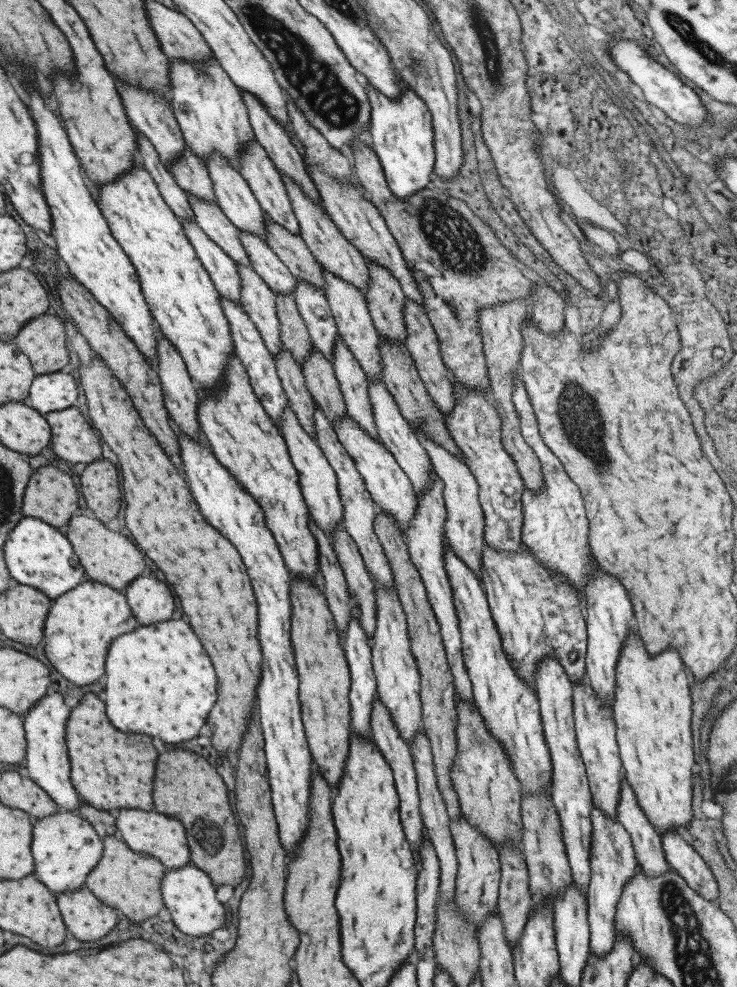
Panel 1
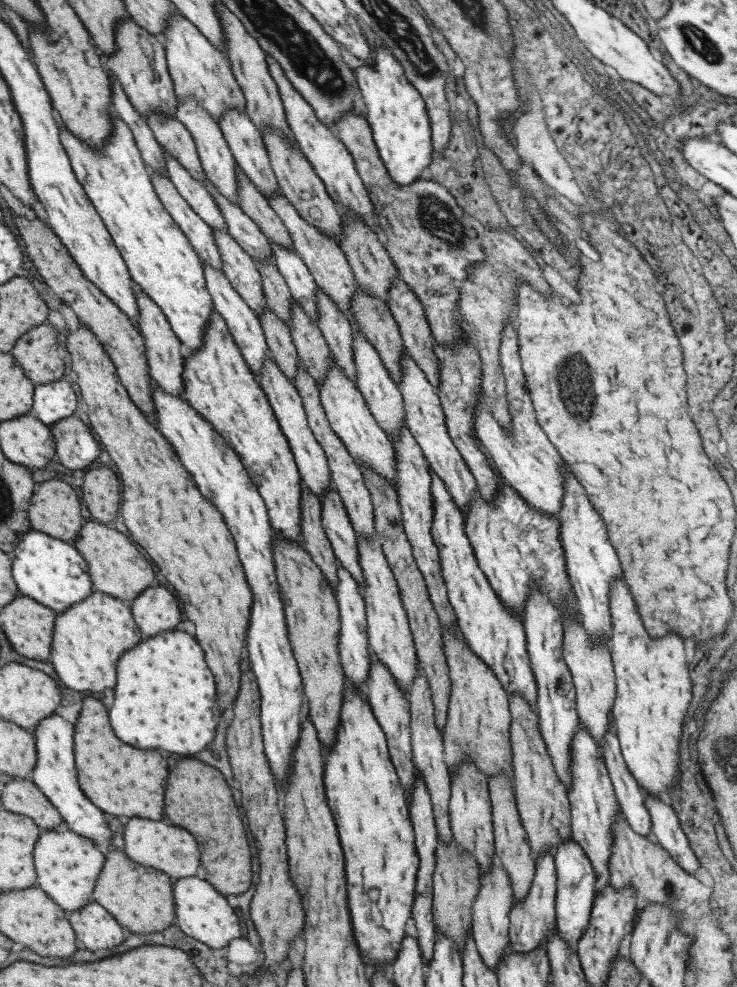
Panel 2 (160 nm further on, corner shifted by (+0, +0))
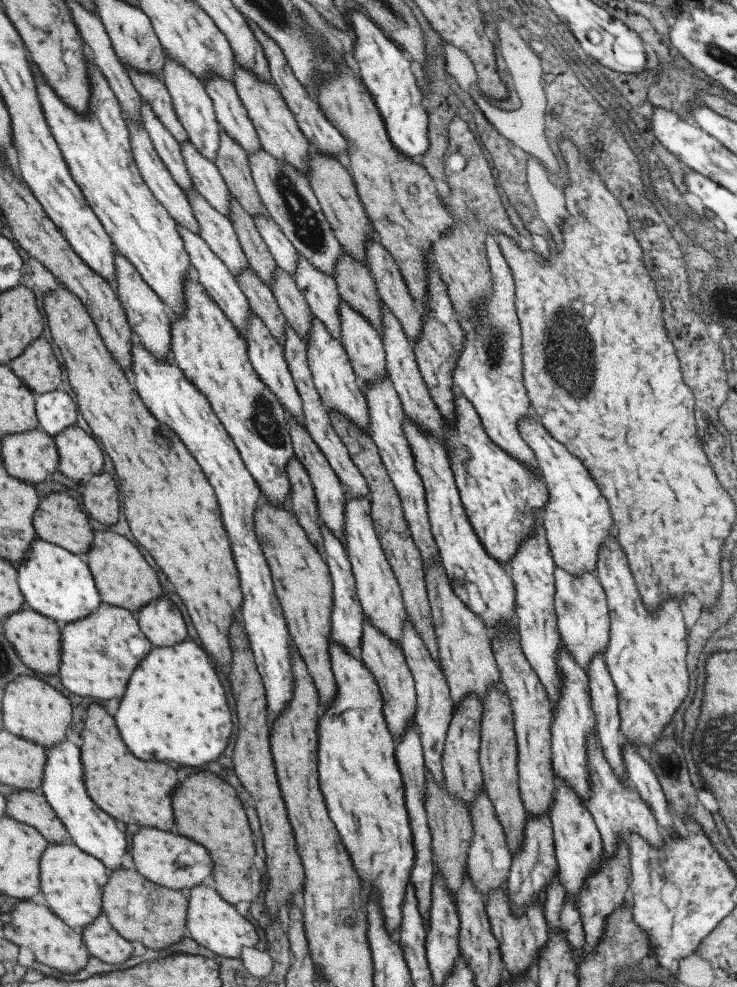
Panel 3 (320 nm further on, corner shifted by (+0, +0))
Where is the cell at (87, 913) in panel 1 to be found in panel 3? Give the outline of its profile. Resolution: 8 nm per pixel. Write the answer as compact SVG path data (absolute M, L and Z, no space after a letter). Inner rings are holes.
M102 912L91 924L81 928L79 932L88 954L97 960L105 964L121 964L129 960L131 950L133 950L131 943L119 936Z

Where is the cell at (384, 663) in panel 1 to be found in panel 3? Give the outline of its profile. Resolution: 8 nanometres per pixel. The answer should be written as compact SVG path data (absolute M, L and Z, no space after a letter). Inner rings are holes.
M367 497L346 498L343 510L343 537L345 537L345 552L348 556L356 597L365 617L370 620L374 629L379 629L394 643L400 644L402 624L406 610L402 603L400 588L393 577L392 568L389 566L383 550L380 548L371 521L370 499Z

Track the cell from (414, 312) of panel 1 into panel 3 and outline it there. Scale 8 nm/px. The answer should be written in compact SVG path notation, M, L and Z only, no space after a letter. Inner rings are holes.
M369 239L364 248L366 264L373 276L378 297L399 321L407 340L414 342L421 332L421 308L415 306L400 270L380 242Z

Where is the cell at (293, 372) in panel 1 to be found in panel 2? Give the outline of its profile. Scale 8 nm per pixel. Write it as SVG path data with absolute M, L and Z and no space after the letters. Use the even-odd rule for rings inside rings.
M266 304L258 321L263 330L269 356L294 386L298 356L288 326Z

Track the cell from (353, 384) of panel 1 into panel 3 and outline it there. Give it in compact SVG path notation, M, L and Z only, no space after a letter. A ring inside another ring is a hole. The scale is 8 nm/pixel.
M297 254L297 262L292 276L305 302L331 334L340 342L339 317L337 314L340 296L336 291L334 278L317 270L304 256Z

